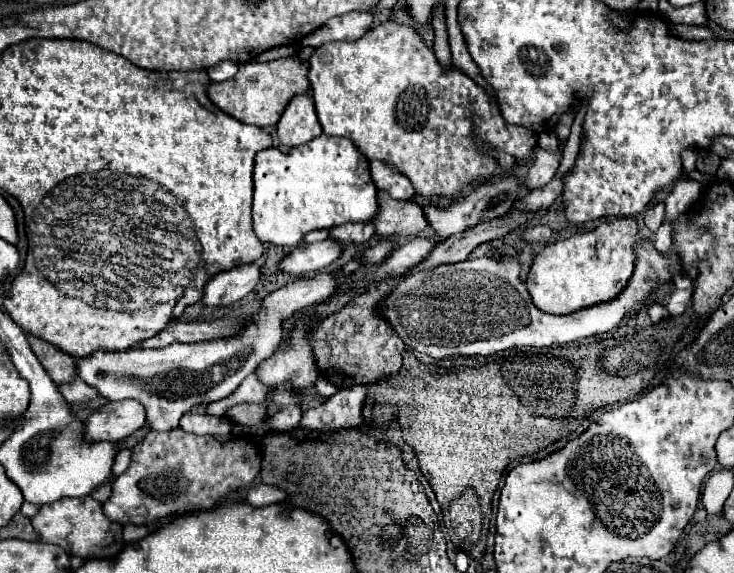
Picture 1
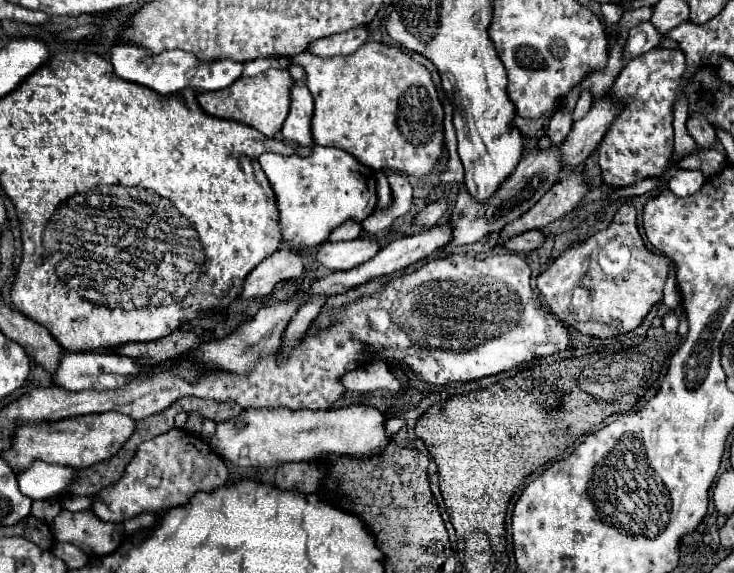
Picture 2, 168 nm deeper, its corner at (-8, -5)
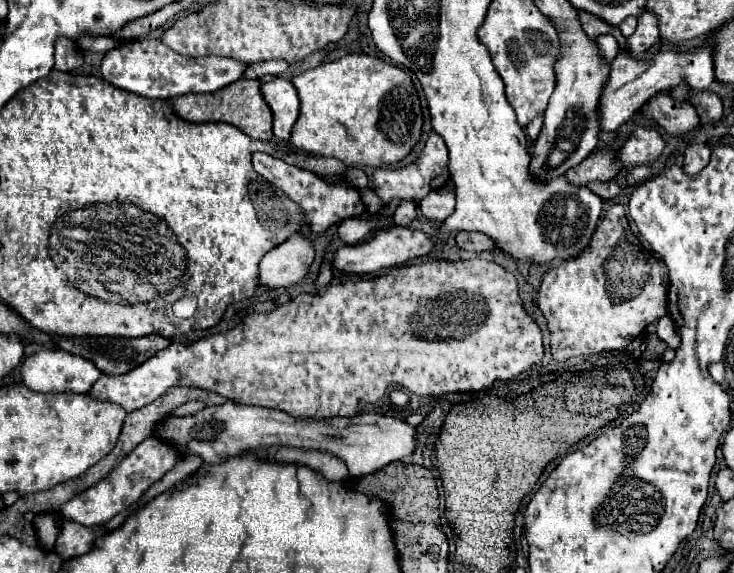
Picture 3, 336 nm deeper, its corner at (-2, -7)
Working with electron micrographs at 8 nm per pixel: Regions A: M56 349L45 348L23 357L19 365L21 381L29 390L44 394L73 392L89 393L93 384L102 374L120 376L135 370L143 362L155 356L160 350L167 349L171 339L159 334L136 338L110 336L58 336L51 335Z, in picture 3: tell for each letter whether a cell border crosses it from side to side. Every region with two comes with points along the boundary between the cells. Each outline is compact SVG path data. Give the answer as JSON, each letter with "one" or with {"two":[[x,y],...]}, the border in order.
{"A":{"two":[[56,349],[62,349],[69,353],[86,357],[102,373]]}}

